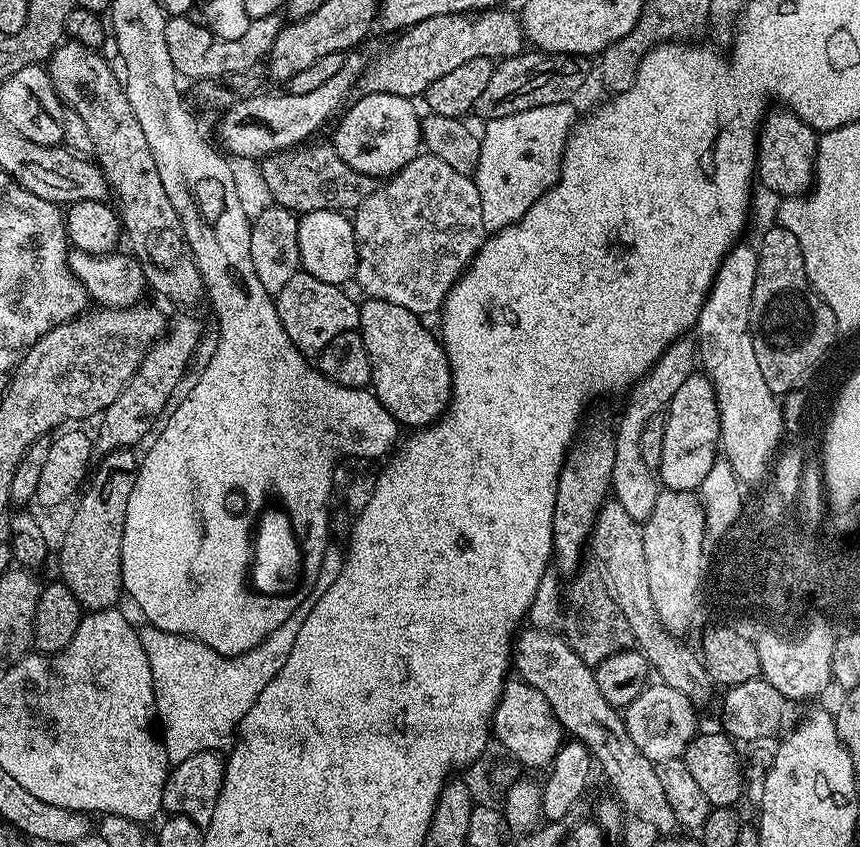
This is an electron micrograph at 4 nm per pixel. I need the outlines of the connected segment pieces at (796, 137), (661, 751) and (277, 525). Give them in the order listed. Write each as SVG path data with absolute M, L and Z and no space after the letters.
M783 106L777 109L777 112L769 111L762 121L760 139L756 146L758 180L770 191L777 192L777 197L802 196L814 183L818 133L796 117L796 113Z
M654 682L644 688L642 694L624 710L623 718L637 748L654 765L658 765L683 757L688 742L697 735L699 729L698 720L692 712L695 708L686 694L679 693L672 686Z
M268 496L260 508L256 508L256 516L252 516L252 528L248 528L248 560L252 566L244 568L244 584L248 584L248 592L253 594L272 594L272 584L280 588L280 584L308 584L308 572L304 572L304 540L299 540L300 532L296 532L296 520L292 520L292 512L288 512L288 504L284 500L276 500L276 496Z

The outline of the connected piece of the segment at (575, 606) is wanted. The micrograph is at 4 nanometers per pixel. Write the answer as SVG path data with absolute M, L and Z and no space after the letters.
M585 570L575 573L567 581L563 593L562 635L568 645L582 658L582 662L590 665L601 664L610 654L618 654L634 645L634 634L630 634L630 622L626 622L626 614L618 610L618 602L610 598L604 581L599 575L592 576Z

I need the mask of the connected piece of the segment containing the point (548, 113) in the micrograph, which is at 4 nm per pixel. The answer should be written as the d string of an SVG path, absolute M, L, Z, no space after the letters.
M571 101L532 107L487 121L480 134L478 166L473 179L482 201L487 233L495 234L525 216L530 206L560 179L565 144L578 115Z

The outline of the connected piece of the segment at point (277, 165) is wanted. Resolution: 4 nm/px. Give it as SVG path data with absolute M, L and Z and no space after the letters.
M312 142L307 146L297 146L289 152L277 152L274 156L263 157L259 165L260 176L279 207L289 208L297 214L314 210L351 213L370 197L370 194L374 194L378 187L377 177L367 176L346 166L346 162L342 162L342 158L331 143L316 143Z

